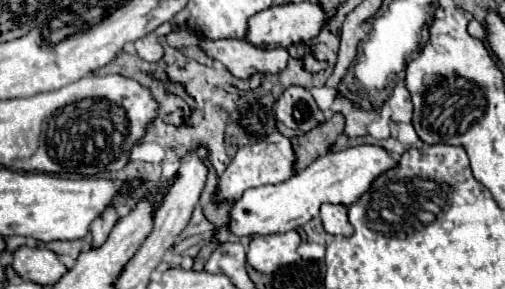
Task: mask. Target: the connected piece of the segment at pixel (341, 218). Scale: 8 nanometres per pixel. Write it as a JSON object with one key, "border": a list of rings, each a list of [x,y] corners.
{"border":[[[322,205],[320,207],[320,219],[330,235],[352,235],[352,225],[348,221],[348,209],[344,205]]]}

